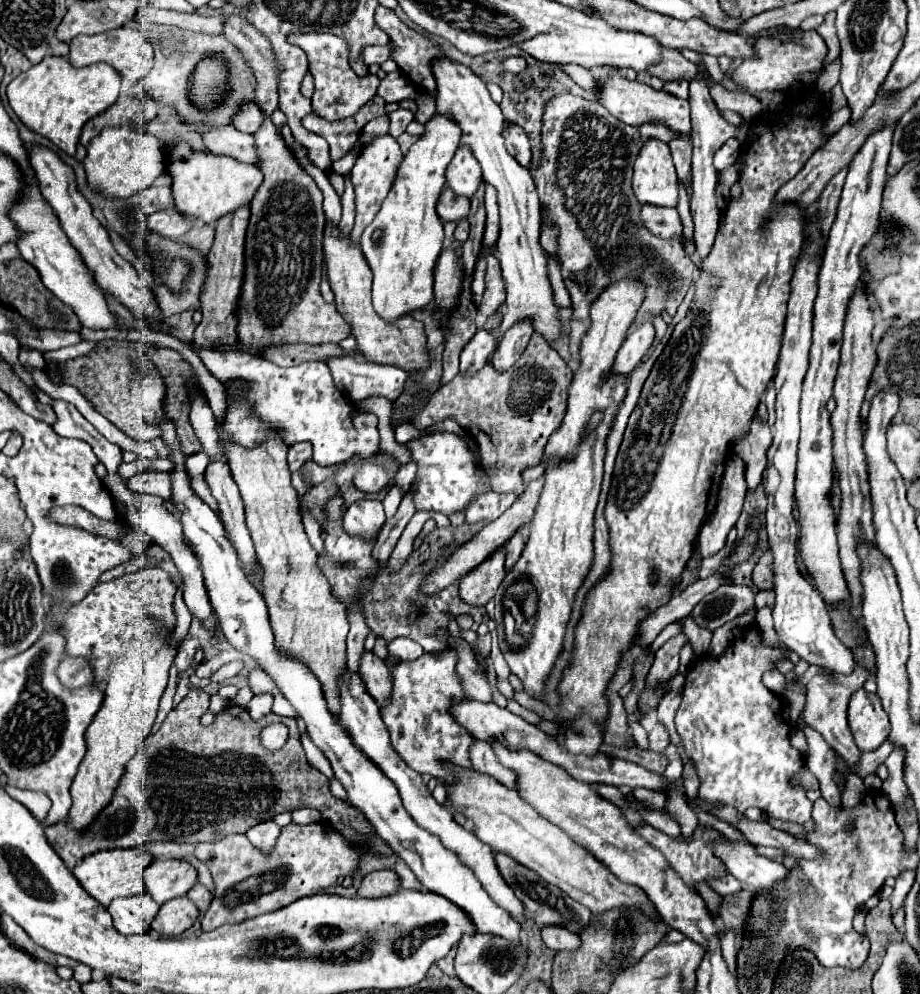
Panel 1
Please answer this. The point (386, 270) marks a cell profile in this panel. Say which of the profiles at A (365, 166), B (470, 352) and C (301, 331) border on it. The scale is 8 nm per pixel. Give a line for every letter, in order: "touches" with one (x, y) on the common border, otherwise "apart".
A: touches (383, 200)
B: apart
C: apart

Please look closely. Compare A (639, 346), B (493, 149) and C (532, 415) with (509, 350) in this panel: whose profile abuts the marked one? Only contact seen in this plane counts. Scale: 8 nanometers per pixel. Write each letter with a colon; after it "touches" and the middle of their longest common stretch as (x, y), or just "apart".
A: apart
B: touches (520, 319)
C: touches (516, 359)

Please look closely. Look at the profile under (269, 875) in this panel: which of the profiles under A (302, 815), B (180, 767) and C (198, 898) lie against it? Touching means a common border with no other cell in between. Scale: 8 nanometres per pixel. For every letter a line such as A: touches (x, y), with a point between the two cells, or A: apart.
A: touches (306, 823)
B: touches (341, 833)
C: touches (209, 904)

